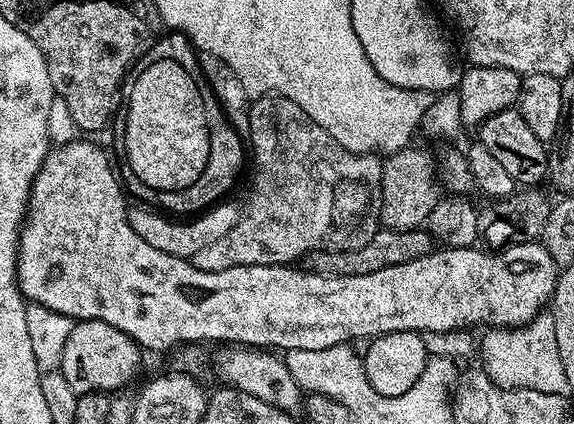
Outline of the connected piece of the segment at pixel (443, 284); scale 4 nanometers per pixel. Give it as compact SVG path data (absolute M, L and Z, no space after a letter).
M77 138L71 140L69 144L62 144L53 147L49 151L48 157L42 162L42 166L38 170L36 177L32 179L32 193L28 195L28 206L26 209L26 215L24 217L23 225L20 229L20 245L16 251L16 287L19 288L20 293L24 295L25 301L33 304L41 304L46 306L50 310L54 310L58 314L66 314L74 322L81 320L101 320L106 322L110 326L114 326L118 330L122 330L128 335L135 344L140 345L141 349L147 350L148 348L152 352L164 352L167 348L175 349L177 346L188 346L193 342L200 342L196 340L224 340L225 345L228 346L247 346L249 348L259 348L261 350L287 350L293 352L294 350L326 350L330 346L338 346L339 344L352 344L357 342L356 340L367 341L369 338L375 338L382 334L390 334L391 332L424 332L424 331L458 331L463 330L475 330L479 324L484 324L488 328L521 328L523 324L529 324L530 321L538 315L538 313L545 311L546 305L551 301L552 292L556 289L556 277L558 275L558 265L554 262L554 258L550 258L550 254L544 249L543 244L539 242L525 242L522 244L509 244L508 247L499 250L485 250L480 246L473 246L470 248L450 248L447 246L441 247L439 250L433 250L426 258L418 258L414 262L402 262L402 266L386 266L386 270L374 270L374 274L354 274L353 276L333 276L331 274L325 274L323 272L317 272L315 270L307 270L303 272L300 266L289 266L287 264L255 264L254 266L230 266L230 270L218 270L217 272L207 272L206 270L198 270L193 266L191 259L182 256L171 256L170 254L162 254L162 250L154 250L154 246L150 246L150 242L145 242L142 238L138 238L138 234L134 234L134 230L130 230L130 222L128 221L128 209L129 205L124 204L124 196L126 197L125 189L122 187L121 181L118 179L117 169L114 164L108 161L108 156L99 148L96 144L91 144L91 139Z

